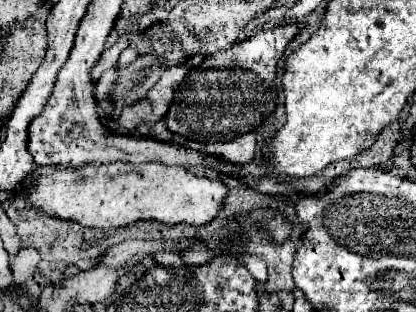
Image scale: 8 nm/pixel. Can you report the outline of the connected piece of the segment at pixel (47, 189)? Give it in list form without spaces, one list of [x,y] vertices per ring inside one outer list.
[[[125,161],[107,165],[89,163],[79,171],[43,167],[27,177],[23,185],[25,189],[19,195],[27,197],[33,207],[67,221],[75,221],[83,227],[105,231],[151,219],[163,225],[205,225],[221,213],[223,199],[229,191],[219,179],[199,177],[185,167],[165,167],[161,163],[133,165]]]

